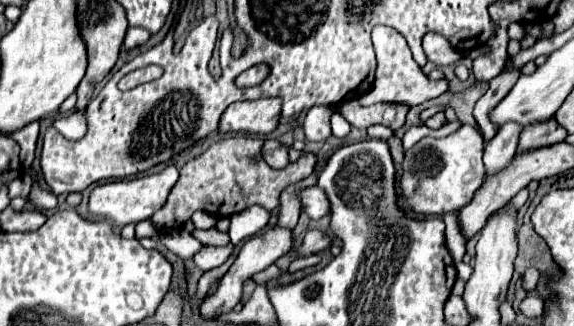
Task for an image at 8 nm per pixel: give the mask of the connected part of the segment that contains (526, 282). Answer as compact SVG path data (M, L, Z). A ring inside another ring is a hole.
M529 267L529 269L525 269L525 273L521 275L521 279L523 279L523 289L525 291L533 291L535 285L537 285L537 279L539 279L539 271L533 269L533 267Z

